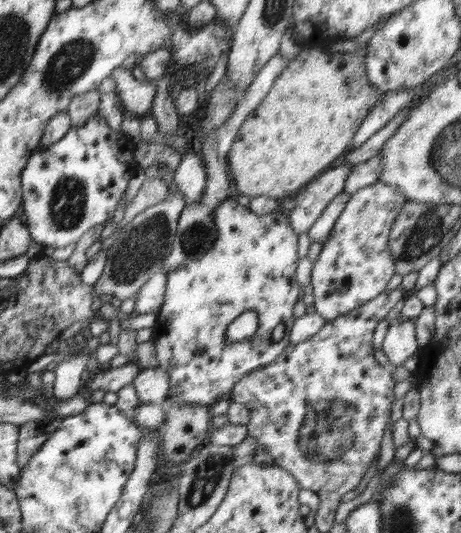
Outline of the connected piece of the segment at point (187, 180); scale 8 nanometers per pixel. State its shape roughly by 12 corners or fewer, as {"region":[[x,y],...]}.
{"region":[[186,152],[172,183],[187,205],[200,199],[206,172],[200,154]]}

